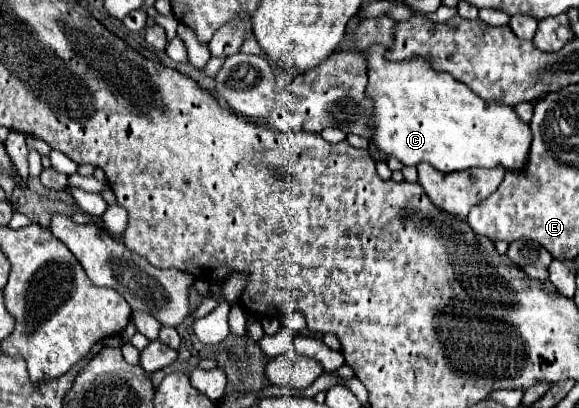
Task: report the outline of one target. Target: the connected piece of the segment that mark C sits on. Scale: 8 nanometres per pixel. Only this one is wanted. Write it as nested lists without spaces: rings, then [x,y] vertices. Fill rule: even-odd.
[[[378,43],[370,45],[364,55],[368,73],[366,97],[372,103],[368,129],[372,131],[372,143],[380,151],[396,157],[402,165],[418,165],[426,161],[444,173],[464,171],[470,167],[496,167],[496,163],[512,171],[520,171],[524,167],[532,133],[528,123],[518,119],[512,107],[480,101],[480,97],[476,97],[466,85],[460,85],[460,81],[456,81],[450,73],[434,71],[422,57],[410,57],[394,63],[386,59],[386,47]]]

